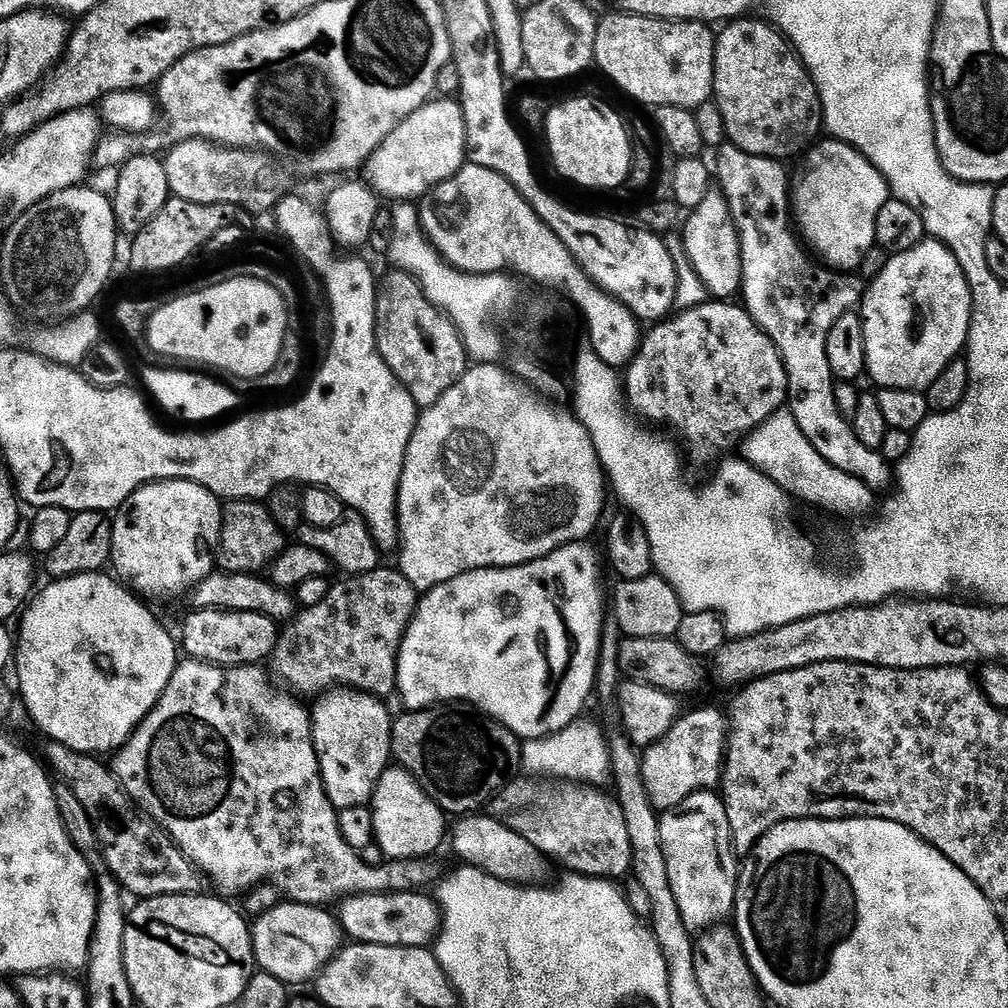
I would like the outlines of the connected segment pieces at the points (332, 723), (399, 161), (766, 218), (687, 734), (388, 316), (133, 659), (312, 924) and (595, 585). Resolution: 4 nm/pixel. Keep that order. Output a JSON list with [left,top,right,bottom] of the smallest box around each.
[[310,686,393,810],[363,98,468,202],[714,146,894,490],[640,708,726,810],[376,270,470,409],[14,571,178,754],[251,902,346,986],[396,542,606,741]]

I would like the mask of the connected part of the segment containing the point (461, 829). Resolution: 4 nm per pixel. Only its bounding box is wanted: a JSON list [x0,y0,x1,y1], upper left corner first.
[450,814,545,886]

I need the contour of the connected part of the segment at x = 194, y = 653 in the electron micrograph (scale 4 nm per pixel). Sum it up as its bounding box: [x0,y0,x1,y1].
[182,608,278,668]

